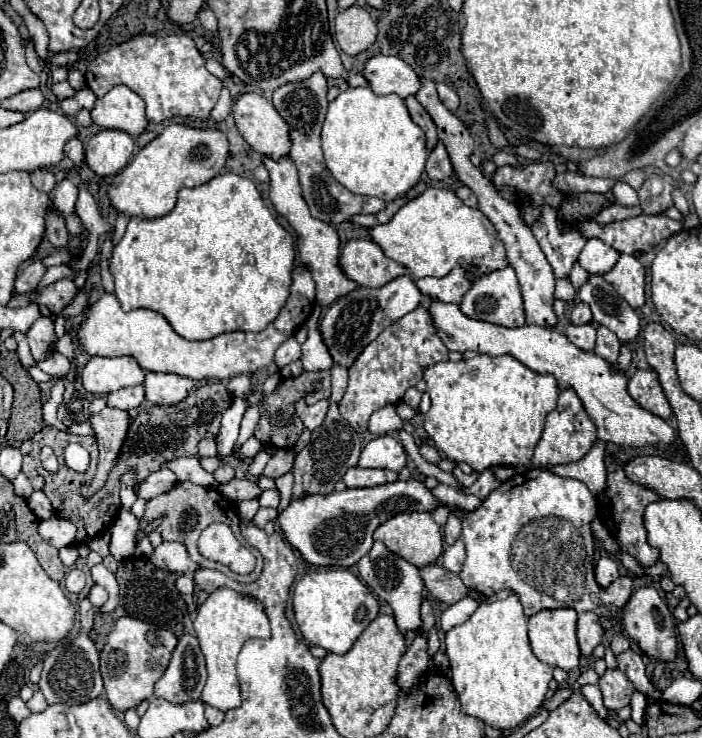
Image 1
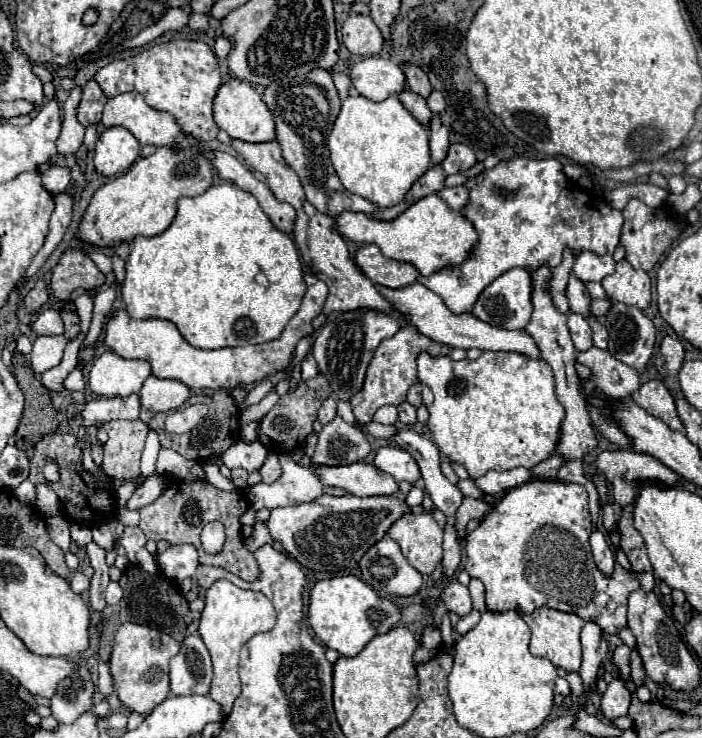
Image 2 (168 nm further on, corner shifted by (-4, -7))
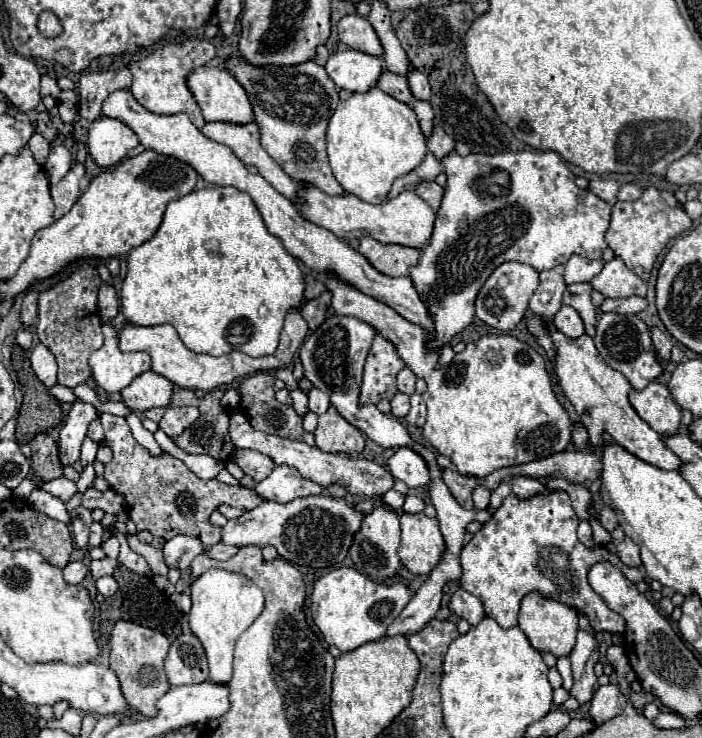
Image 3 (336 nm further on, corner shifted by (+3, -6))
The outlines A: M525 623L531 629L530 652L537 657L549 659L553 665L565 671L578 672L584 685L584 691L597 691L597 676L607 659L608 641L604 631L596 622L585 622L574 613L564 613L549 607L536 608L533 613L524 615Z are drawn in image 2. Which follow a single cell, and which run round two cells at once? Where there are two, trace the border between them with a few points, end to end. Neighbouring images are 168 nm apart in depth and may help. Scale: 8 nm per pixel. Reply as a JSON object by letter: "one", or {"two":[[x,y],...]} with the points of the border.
{"A":{"two":[[586,622],[581,627],[579,633],[581,662],[578,671]]}}

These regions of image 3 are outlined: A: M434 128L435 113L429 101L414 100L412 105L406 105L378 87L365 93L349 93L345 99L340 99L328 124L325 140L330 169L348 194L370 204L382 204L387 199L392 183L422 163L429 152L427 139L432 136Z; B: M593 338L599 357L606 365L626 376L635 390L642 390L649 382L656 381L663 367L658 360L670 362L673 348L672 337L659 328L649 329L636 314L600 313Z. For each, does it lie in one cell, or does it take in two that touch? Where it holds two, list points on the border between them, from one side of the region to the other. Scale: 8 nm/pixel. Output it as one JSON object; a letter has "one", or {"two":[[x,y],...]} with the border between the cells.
{"A":{"two":[[411,105],[410,107],[426,139]]},"B":{"two":[[651,329],[650,338],[658,359]]}}

